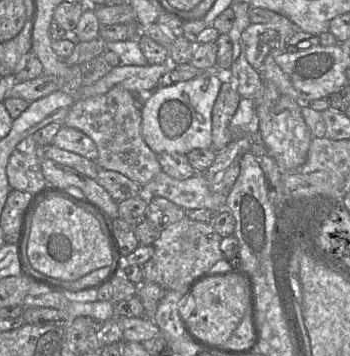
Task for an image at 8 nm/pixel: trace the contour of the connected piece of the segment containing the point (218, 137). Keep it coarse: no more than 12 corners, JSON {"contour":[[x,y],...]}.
{"contour":[[233,81],[221,84],[212,108],[212,146],[231,141],[229,122],[241,97]]}

